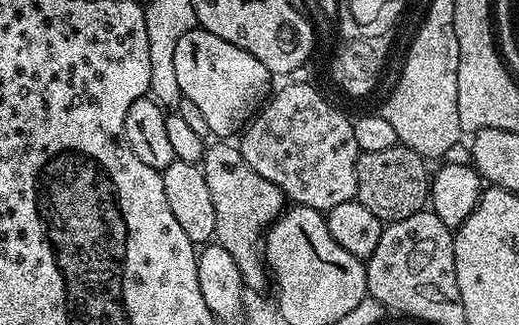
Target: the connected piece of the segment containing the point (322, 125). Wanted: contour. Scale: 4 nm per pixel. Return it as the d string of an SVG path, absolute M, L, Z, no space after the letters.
M287 84L279 93L277 92L264 103L260 111L251 117L247 127L243 129L241 135L238 137L237 147L240 154L245 158L245 162L249 166L253 166L253 170L257 170L257 174L261 174L261 178L269 178L269 182L273 182L275 186L283 191L284 197L292 205L300 204L306 208L312 208L326 214L329 210L333 210L333 206L341 206L341 202L354 200L357 194L357 158L360 151L357 146L357 138L353 138L352 117L350 115L347 117L337 105L330 104L311 84Z

